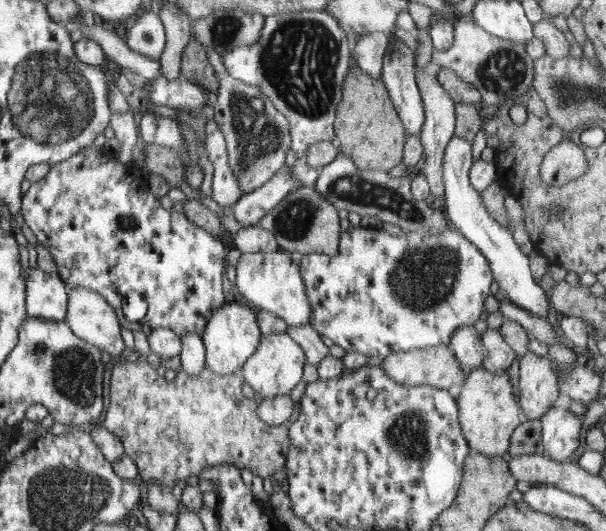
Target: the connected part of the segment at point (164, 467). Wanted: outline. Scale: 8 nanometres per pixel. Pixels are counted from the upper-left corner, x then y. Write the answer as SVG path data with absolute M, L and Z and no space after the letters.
M145 358L138 359L135 362L126 362L121 364L120 361L112 361L113 369L111 370L111 380L108 382L108 406L107 413L104 420L104 426L110 431L113 432L119 439L122 441L124 446L124 453L127 454L134 462L137 463L140 475L140 483L144 485L145 489L148 489L148 483L150 481L156 481L158 485L164 485L164 487L169 487L172 489L178 483L179 479L186 482L193 482L200 475L203 469L207 469L221 463L228 463L229 465L235 465L237 469L250 469L253 475L258 475L263 479L265 477L271 477L275 475L277 471L281 470L283 465L283 455L287 457L290 453L290 437L288 434L287 425L281 425L279 427L267 427L267 422L264 422L262 418L257 417L257 403L247 399L243 393L241 393L241 387L239 383L241 381L231 381L231 379L213 379L217 377L213 369L209 369L204 366L201 370L201 373L195 375L184 373L184 370L179 372L174 379L170 379L169 376L162 371L161 369L153 369Z

